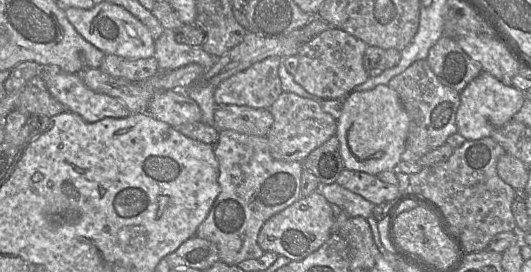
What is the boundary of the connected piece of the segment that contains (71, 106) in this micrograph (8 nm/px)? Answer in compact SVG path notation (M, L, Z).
M44 68L42 77L50 94L62 103L67 111L78 114L89 123L107 117L124 118L130 114L117 98L88 88L77 73Z

